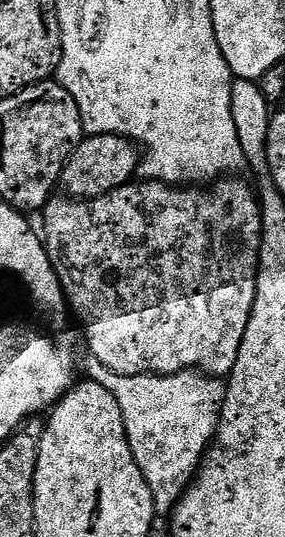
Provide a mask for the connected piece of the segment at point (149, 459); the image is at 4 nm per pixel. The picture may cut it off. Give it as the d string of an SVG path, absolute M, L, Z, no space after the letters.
M100 366L94 367L91 379L99 386L111 390L115 394L115 402L119 402L119 410L123 410L125 423L125 437L129 440L131 454L143 470L143 478L153 495L153 506L158 513L172 513L180 503L182 496L189 491L195 477L198 475L203 461L214 443L217 425L221 423L221 408L225 405L226 385L220 379L214 378L200 370L186 370L183 372L183 402L175 404L153 404L151 392L135 392L137 382L127 382L127 376L116 376L111 370Z

